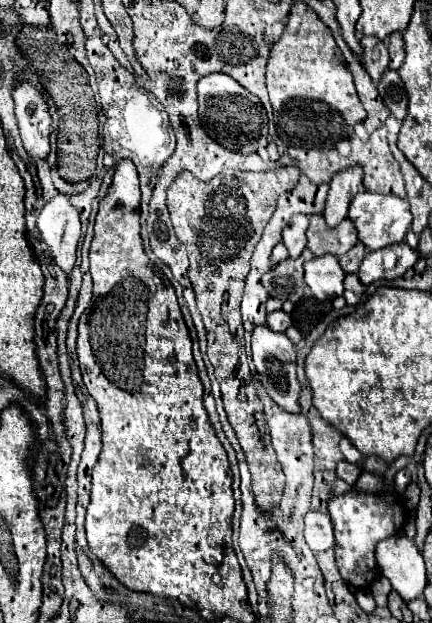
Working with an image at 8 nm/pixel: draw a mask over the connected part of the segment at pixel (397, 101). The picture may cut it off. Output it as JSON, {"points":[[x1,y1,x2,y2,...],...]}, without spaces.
{"points":[[386,71,384,77,378,83,378,93,384,99,384,103,388,105,388,109,392,111,392,115,402,121,406,117,406,107,408,107,408,95,406,95,406,87,400,79,400,75,396,71]]}

